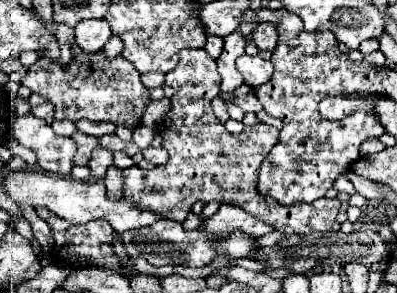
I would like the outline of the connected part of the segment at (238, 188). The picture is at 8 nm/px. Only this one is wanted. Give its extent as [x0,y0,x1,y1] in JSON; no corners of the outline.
[124,48,340,234]

